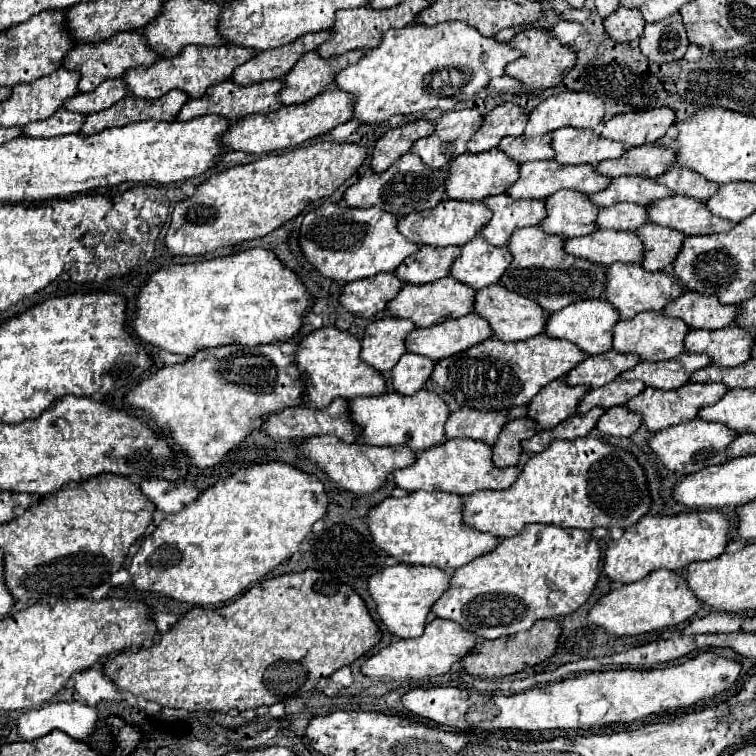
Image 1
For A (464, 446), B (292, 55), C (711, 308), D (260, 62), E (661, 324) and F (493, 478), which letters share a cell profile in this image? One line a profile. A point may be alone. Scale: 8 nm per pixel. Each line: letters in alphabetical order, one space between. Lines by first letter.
A F
B D
C
E

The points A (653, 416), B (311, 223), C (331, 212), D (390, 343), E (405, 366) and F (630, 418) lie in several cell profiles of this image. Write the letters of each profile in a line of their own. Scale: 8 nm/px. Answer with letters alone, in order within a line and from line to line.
A
B C
D
E
F

